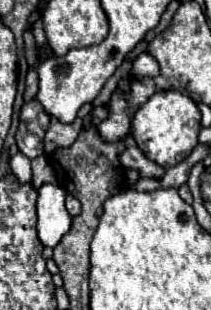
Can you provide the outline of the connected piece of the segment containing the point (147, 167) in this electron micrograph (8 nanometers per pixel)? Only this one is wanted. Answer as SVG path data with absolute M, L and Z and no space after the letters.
M133 139L127 141L127 147L119 155L119 161L127 169L137 169L137 171L143 171L143 173L153 173L153 177L161 177L163 175L163 167L157 165L155 161L147 159L143 155L143 151L133 143Z

